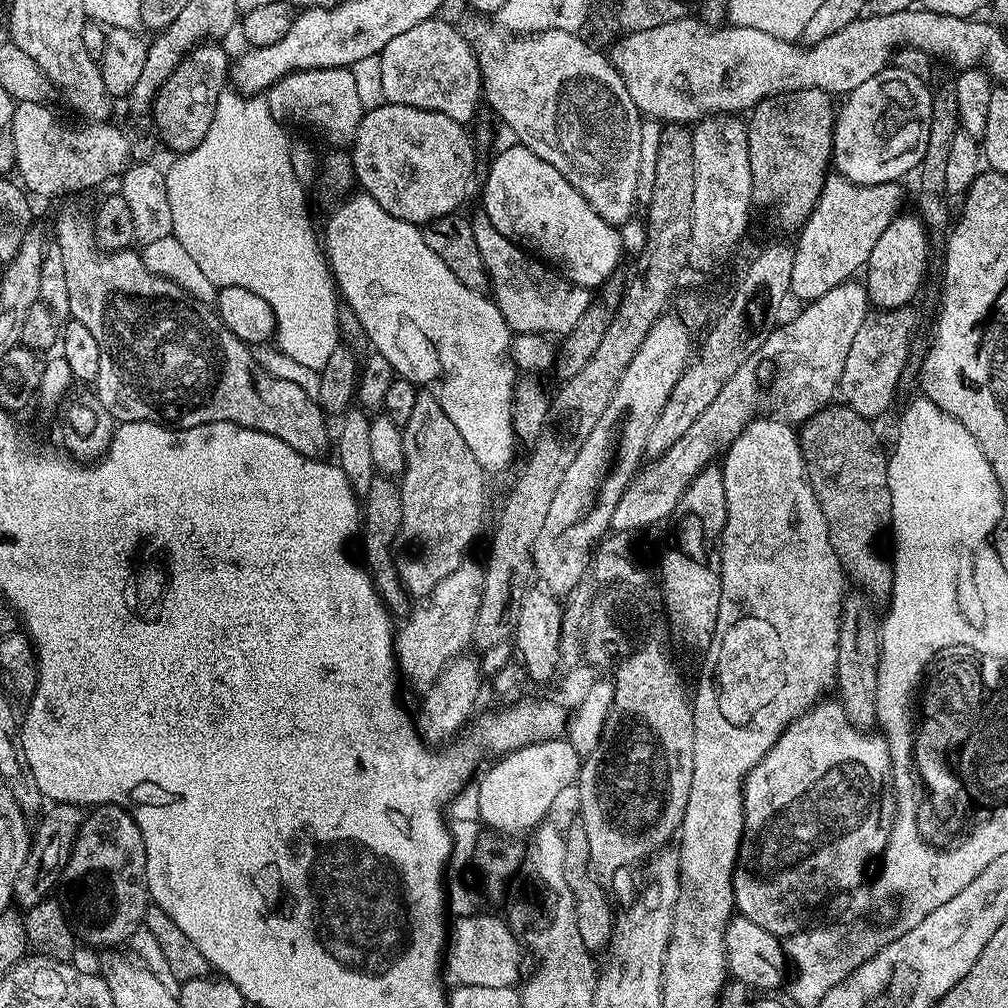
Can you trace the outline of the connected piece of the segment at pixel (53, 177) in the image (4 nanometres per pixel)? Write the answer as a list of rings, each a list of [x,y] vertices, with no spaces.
[[[19,102],[12,115],[14,172],[33,197],[62,196],[66,192],[96,188],[111,176],[119,177],[133,163],[132,140],[118,125],[113,122],[67,124],[48,107],[47,103]]]

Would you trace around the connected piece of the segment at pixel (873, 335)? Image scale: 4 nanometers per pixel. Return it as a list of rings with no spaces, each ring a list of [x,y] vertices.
[[[905,306],[902,308],[885,308],[883,310],[869,311],[868,317],[862,322],[862,326],[858,330],[858,334],[854,334],[854,343],[850,345],[850,354],[846,358],[846,366],[842,366],[842,378],[840,379],[840,391],[838,396],[847,407],[852,408],[864,420],[869,422],[875,421],[875,416],[882,415],[896,400],[896,388],[899,389],[901,387],[900,379],[902,378],[904,369],[909,367],[910,360],[908,360],[908,355],[912,352],[912,335],[916,332],[916,316],[911,312],[912,310],[911,307]]]

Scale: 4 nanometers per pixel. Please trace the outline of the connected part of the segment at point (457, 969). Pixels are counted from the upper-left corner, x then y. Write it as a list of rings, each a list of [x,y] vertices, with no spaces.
[[[483,912],[468,917],[455,917],[452,923],[442,962],[442,976],[449,987],[474,985],[506,989],[515,987],[521,981],[524,950],[519,937],[513,934],[503,917]]]

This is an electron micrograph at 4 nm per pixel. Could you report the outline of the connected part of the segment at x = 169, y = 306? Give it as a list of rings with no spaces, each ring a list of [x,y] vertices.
[[[80,208],[62,209],[56,216],[56,236],[60,240],[64,240],[64,244],[61,243],[59,249],[62,254],[62,267],[66,270],[66,291],[70,294],[68,316],[82,322],[82,326],[87,326],[90,334],[94,334],[94,338],[98,341],[98,374],[94,381],[94,391],[102,402],[102,406],[106,406],[106,410],[110,410],[113,420],[117,422],[150,422],[173,428],[193,428],[214,422],[230,422],[243,428],[265,432],[274,438],[282,438],[282,442],[286,442],[286,446],[290,446],[290,450],[298,450],[298,454],[303,456],[320,458],[325,455],[324,451],[327,448],[329,451],[330,432],[328,436],[327,424],[329,421],[326,419],[326,414],[321,411],[320,405],[306,394],[301,386],[296,386],[293,382],[286,382],[285,379],[271,377],[266,370],[261,368],[259,359],[256,356],[252,357],[253,349],[249,345],[243,344],[238,338],[234,338],[234,334],[230,334],[230,330],[226,330],[220,317],[210,311],[209,305],[194,299],[186,289],[177,286],[173,280],[167,280],[146,270],[139,251],[101,252],[93,243],[92,222],[87,211],[84,213]]]

